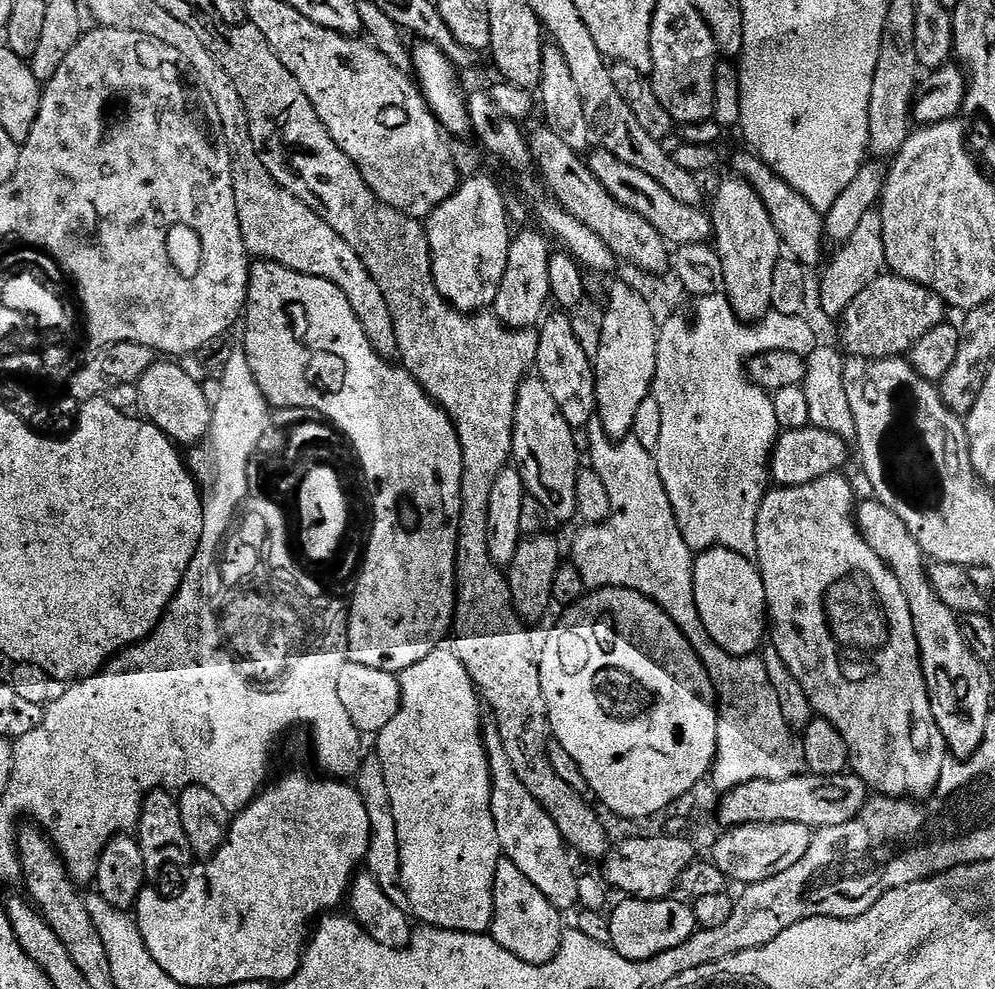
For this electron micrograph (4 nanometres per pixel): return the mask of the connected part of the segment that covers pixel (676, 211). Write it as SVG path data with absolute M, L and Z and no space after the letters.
M605 150L596 151L593 151L587 157L586 163L589 170L600 179L601 186L623 208L638 213L642 219L658 229L662 239L669 245L703 244L713 239L711 215L707 220L700 220L700 216L696 216L700 208L695 203L687 204L678 198L674 198L667 190L662 190L662 186L658 186L658 182L654 178L634 169L633 166L620 162L614 154Z

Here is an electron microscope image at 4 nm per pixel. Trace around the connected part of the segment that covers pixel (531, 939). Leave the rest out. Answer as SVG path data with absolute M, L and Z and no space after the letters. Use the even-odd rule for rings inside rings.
M503 858L496 861L492 893L494 894L494 914L490 935L496 944L510 954L514 954L514 958L527 964L534 966L549 964L560 948L561 909L555 908L546 898L546 894L542 894L542 890L538 890L538 886L534 886L534 882L530 882L530 878L526 878L526 874L522 874L522 870L514 866L514 862Z

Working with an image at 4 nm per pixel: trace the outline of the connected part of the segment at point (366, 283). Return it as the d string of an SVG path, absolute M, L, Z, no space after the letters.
M244 156L238 157L232 164L230 200L234 205L234 215L240 226L240 239L243 240L245 249L251 255L253 252L261 261L279 264L281 268L286 268L290 272L301 272L304 276L320 276L323 280L329 280L331 284L338 286L360 320L373 350L385 358L397 355L394 322L388 313L383 292L378 290L376 283L368 276L364 263L356 257L354 250L350 250L350 246L342 237L334 234L332 227L313 208L307 208L301 200L291 196L284 188L279 188L259 160L255 158L247 160Z

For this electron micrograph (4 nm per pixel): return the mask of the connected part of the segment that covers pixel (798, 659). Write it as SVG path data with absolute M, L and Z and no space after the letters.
M835 471L806 486L794 486L793 488L776 486L767 493L766 516L768 512L768 528L772 532L764 530L762 526L757 527L754 563L760 570L762 586L766 592L768 603L766 616L770 621L770 644L775 648L778 658L786 662L790 674L807 694L813 713L817 717L828 720L842 734L848 747L851 771L860 776L873 793L893 798L927 798L936 791L936 786L940 782L942 766L946 759L946 745L942 738L942 730L938 730L930 706L928 687L920 665L920 647L914 630L914 619L911 618L910 606L907 605L906 594L903 593L898 578L863 540L863 534L857 528L854 515L852 484L846 477L840 475L844 474Z

